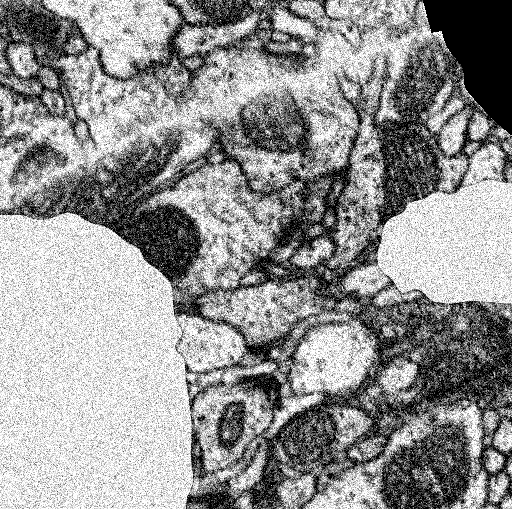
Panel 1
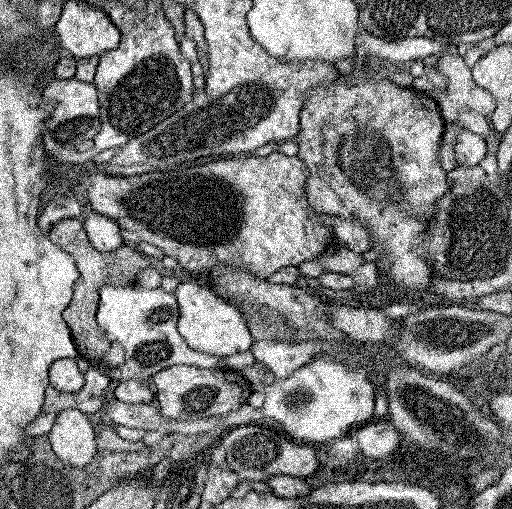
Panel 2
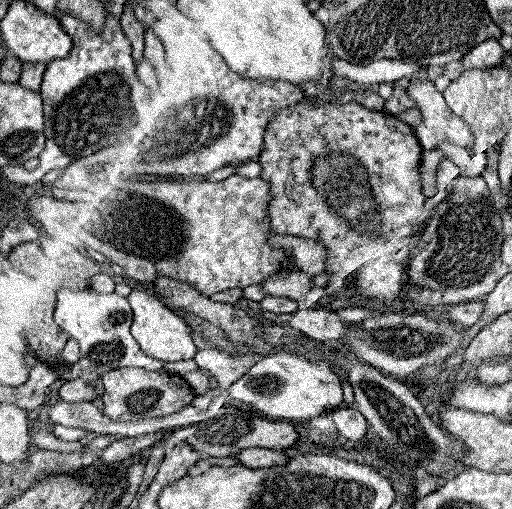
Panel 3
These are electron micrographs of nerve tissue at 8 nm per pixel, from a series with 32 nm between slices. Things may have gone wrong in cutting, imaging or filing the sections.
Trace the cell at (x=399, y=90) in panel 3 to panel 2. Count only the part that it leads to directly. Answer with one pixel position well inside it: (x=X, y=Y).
(x=432, y=79)

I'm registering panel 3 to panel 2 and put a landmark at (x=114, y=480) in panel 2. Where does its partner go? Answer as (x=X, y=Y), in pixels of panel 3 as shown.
(x=41, y=478)

